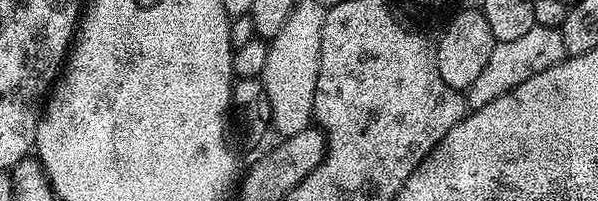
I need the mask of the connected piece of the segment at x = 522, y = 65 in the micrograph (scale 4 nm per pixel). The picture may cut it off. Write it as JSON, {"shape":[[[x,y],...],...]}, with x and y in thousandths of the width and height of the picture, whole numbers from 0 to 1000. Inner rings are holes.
{"shape":[[[896,119],[891,149],[883,149],[873,189],[858,209],[829,209],[824,269],[818,269],[818,313],[804,348],[804,373],[778,448],[783,542],[793,547],[804,527],[818,527],[824,488],[838,488],[838,468],[851,468],[871,408],[885,408],[891,368],[905,368],[905,348],[918,348],[918,328],[931,328],[948,294],[945,189],[931,139],[913,139]]]}

